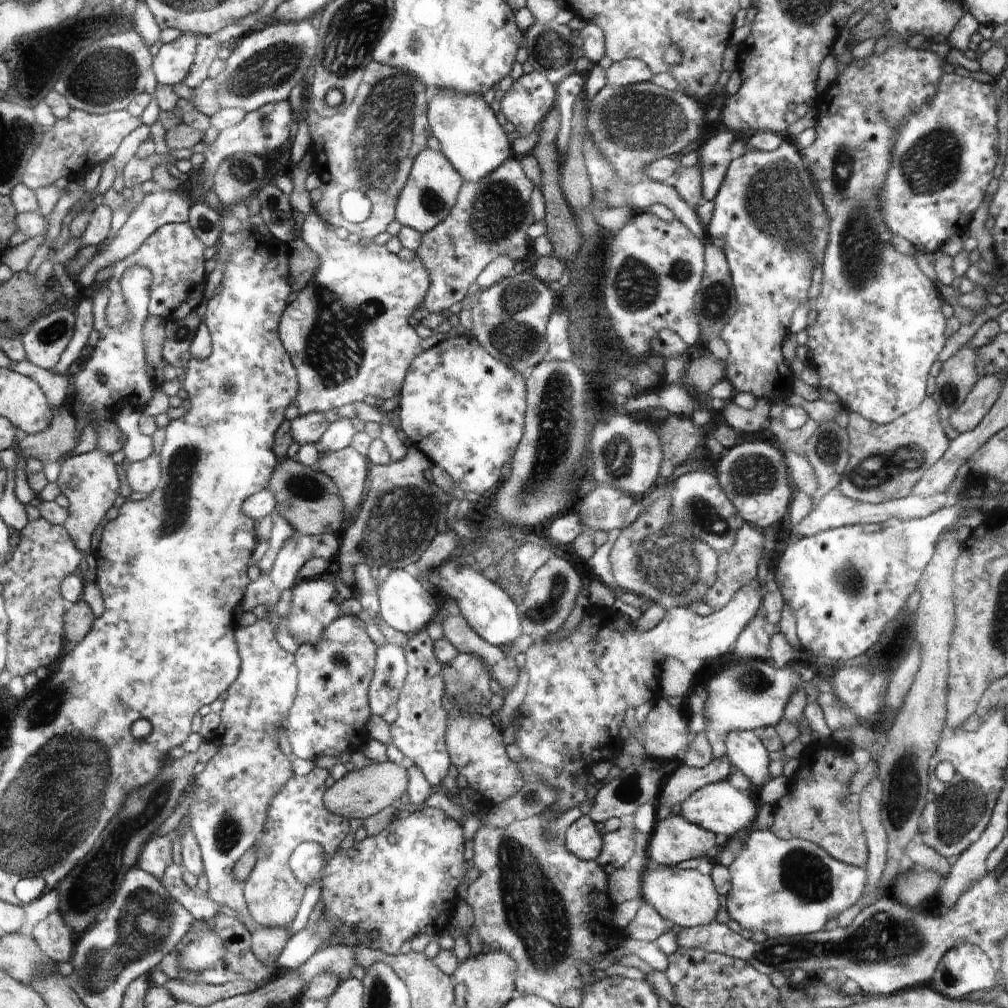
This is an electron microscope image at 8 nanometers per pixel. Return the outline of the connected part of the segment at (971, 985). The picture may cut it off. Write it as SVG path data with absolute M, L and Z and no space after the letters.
M962 943L944 954L931 978L929 987L951 999L964 999L972 993L990 990L995 985L995 980L995 968L983 950L975 944Z

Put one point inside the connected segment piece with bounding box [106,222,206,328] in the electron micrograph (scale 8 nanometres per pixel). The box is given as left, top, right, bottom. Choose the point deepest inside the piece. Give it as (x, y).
(174, 253)

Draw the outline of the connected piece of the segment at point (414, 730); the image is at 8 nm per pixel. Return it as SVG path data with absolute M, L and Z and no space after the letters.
M426 631L408 637L408 645L404 649L407 675L396 704L398 718L391 724L392 744L406 760L412 760L419 766L430 786L438 786L446 778L451 765L445 745L448 712L441 703L445 694L443 665L436 658L433 641Z

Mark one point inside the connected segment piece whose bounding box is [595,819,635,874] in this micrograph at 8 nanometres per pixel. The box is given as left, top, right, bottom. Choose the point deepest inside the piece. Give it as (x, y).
(619, 846)

